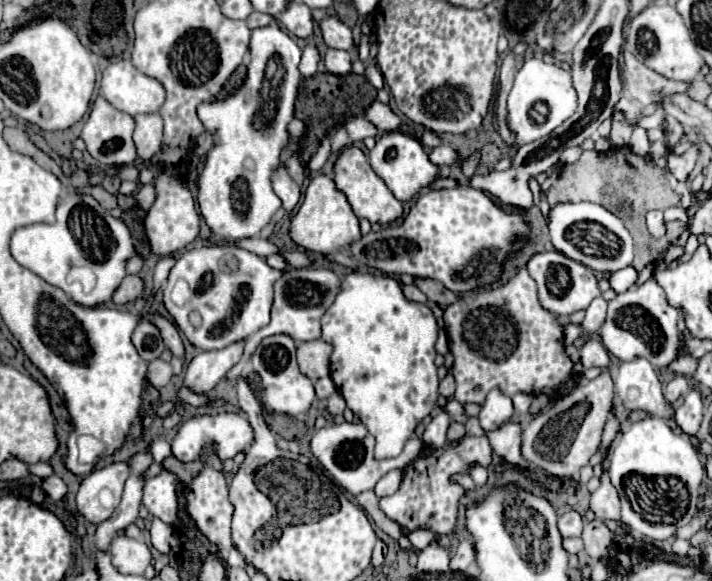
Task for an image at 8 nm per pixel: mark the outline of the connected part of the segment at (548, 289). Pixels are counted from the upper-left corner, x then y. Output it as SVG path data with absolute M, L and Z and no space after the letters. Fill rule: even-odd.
M548 250L548 252L536 252L530 256L528 264L526 264L530 276L536 280L538 284L538 296L540 296L540 304L550 310L556 312L560 316L572 314L576 310L588 308L588 304L600 296L598 284L596 284L596 276L590 268L586 268L584 264L578 264L576 260L570 260L568 256L562 256L562 252L558 250Z

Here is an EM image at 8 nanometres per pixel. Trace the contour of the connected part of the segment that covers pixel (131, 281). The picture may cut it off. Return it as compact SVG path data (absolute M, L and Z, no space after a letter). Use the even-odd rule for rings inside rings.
M128 274L128 276L122 280L122 284L116 288L116 292L114 292L114 296L112 296L112 302L118 304L118 306L128 304L128 302L134 302L134 300L142 294L142 290L144 290L142 280L140 280L138 276L130 276L130 274Z

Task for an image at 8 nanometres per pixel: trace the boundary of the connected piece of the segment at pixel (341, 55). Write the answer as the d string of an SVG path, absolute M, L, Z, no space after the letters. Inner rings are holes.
M328 48L326 56L324 56L324 62L326 62L326 70L330 74L348 74L350 72L350 54L346 50L334 50L334 48Z

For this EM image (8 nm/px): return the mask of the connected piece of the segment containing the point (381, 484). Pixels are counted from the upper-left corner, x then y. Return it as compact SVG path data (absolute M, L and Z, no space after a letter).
M390 470L386 476L382 476L374 488L376 496L390 496L398 490L402 482L402 470Z

